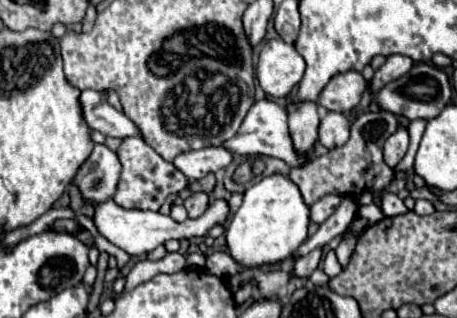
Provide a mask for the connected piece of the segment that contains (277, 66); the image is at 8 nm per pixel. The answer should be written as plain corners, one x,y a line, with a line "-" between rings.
276,38
264,44
258,58
256,76
268,96
282,98
288,96
290,90
302,80
304,68
304,58
296,52
294,44
286,44

